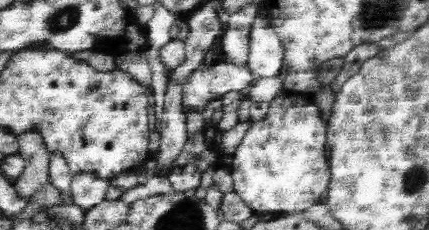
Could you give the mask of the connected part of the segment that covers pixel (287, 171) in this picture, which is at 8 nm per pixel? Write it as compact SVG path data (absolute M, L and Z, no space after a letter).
M282 91L269 103L269 107L264 119L257 122L251 120L250 129L233 154L229 170L234 181L234 192L255 212L299 214L315 203L320 203L320 197L330 183L325 157L327 123L322 120L312 96Z

